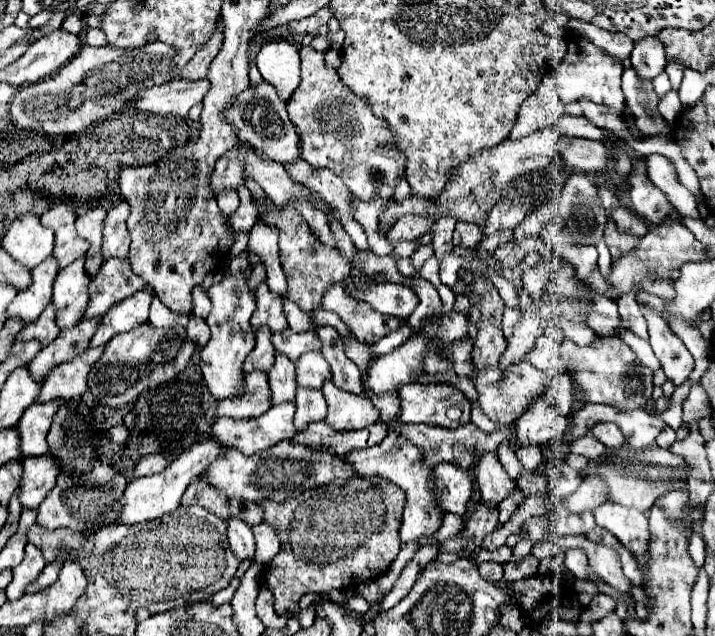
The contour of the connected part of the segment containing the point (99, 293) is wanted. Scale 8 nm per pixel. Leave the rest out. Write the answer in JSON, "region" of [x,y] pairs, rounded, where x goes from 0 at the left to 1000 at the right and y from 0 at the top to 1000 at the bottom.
{"region":[[[147,409],[141,428],[124,447],[124,484],[119,487],[119,500],[144,497],[155,481],[186,465],[197,453],[203,453],[203,443],[183,425],[178,409]]]}

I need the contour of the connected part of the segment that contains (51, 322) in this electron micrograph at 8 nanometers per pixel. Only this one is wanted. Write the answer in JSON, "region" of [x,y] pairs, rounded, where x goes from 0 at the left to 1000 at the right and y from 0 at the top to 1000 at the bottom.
{"region":[[[69,478],[60,494],[49,503],[49,506],[41,506],[35,509],[35,516],[29,519],[29,525],[24,528],[24,535],[29,538],[38,538],[38,535],[55,535],[57,541],[69,541],[74,538],[80,528],[83,528],[83,516],[77,509],[77,481]]]}

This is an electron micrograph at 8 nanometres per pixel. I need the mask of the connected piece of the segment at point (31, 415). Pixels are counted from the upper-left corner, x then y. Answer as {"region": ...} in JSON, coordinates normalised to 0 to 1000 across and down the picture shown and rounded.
{"region":[[[66,632],[66,635],[43,635],[41,645],[29,654],[24,673],[29,682],[29,711],[32,717],[60,717],[69,711],[66,682],[74,664],[74,654],[80,651],[83,638],[97,632]]]}

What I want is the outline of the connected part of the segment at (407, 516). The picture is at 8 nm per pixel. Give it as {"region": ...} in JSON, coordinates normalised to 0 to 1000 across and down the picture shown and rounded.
{"region":[[[544,679],[541,689],[522,704],[510,708],[494,708],[483,714],[483,726],[491,726],[494,736],[505,748],[533,748],[555,761],[566,774],[566,805],[564,805],[564,821],[558,830],[558,846],[561,858],[589,846],[589,843],[603,843],[617,830],[620,821],[620,799],[611,789],[611,774],[606,767],[606,745],[603,739],[592,730],[592,714],[578,695],[572,695],[566,686]]]}

